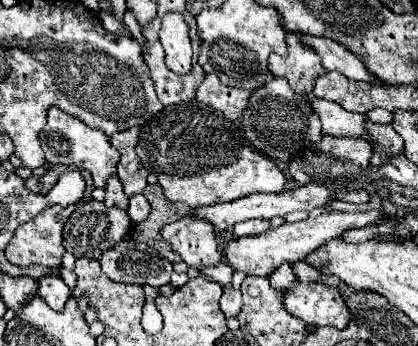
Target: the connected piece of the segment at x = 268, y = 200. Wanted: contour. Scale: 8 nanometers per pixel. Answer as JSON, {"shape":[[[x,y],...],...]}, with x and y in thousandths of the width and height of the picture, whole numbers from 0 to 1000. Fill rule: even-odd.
{"shape":[[[737,529],[722,535],[713,546],[699,552],[679,552],[679,558],[608,558],[598,569],[579,569],[569,581],[555,587],[531,587],[531,592],[498,592],[498,598],[474,598],[474,604],[455,604],[445,621],[464,627],[464,633],[488,633],[498,645],[507,645],[517,662],[550,662],[574,639],[598,639],[598,633],[651,633],[660,621],[679,627],[699,610],[746,610],[756,598],[785,592],[799,581],[794,569],[794,546],[775,540],[775,535],[756,535],[756,529]]]}

